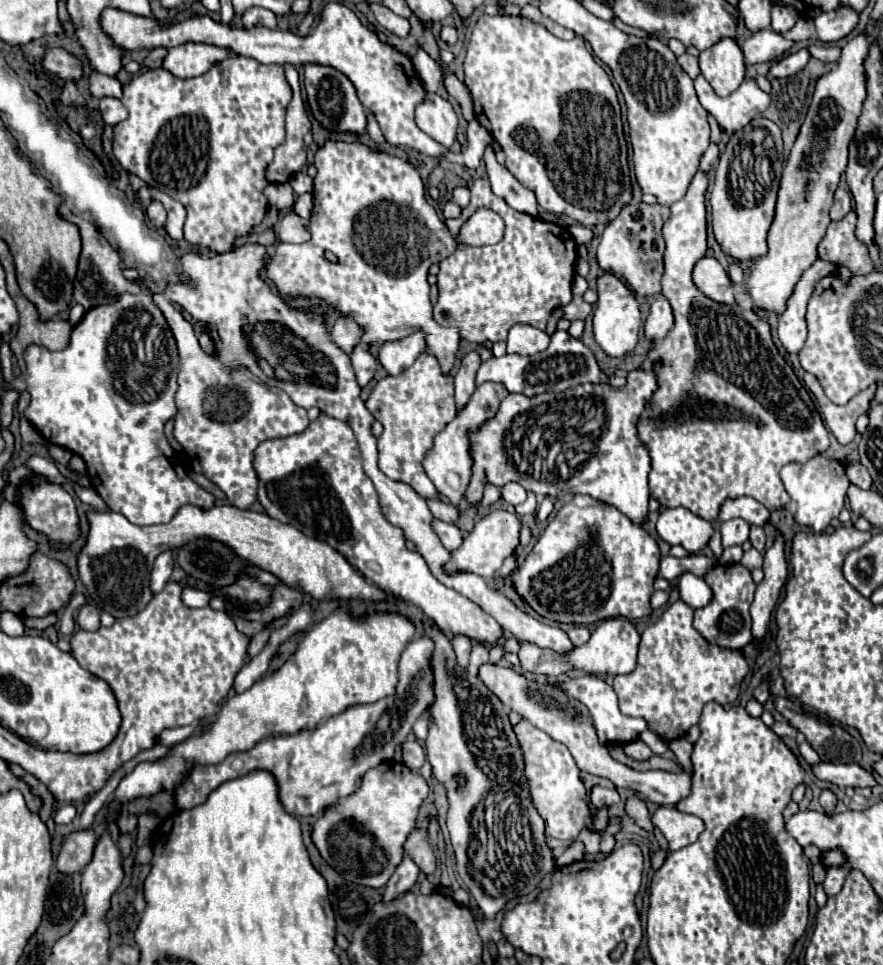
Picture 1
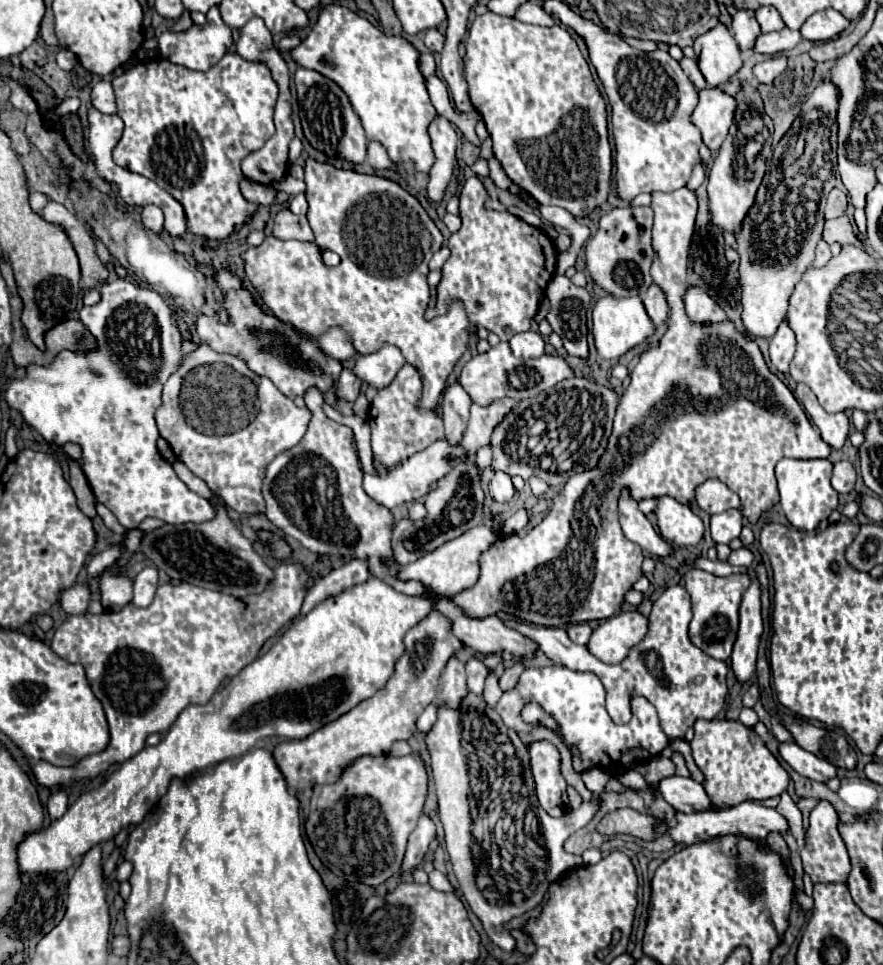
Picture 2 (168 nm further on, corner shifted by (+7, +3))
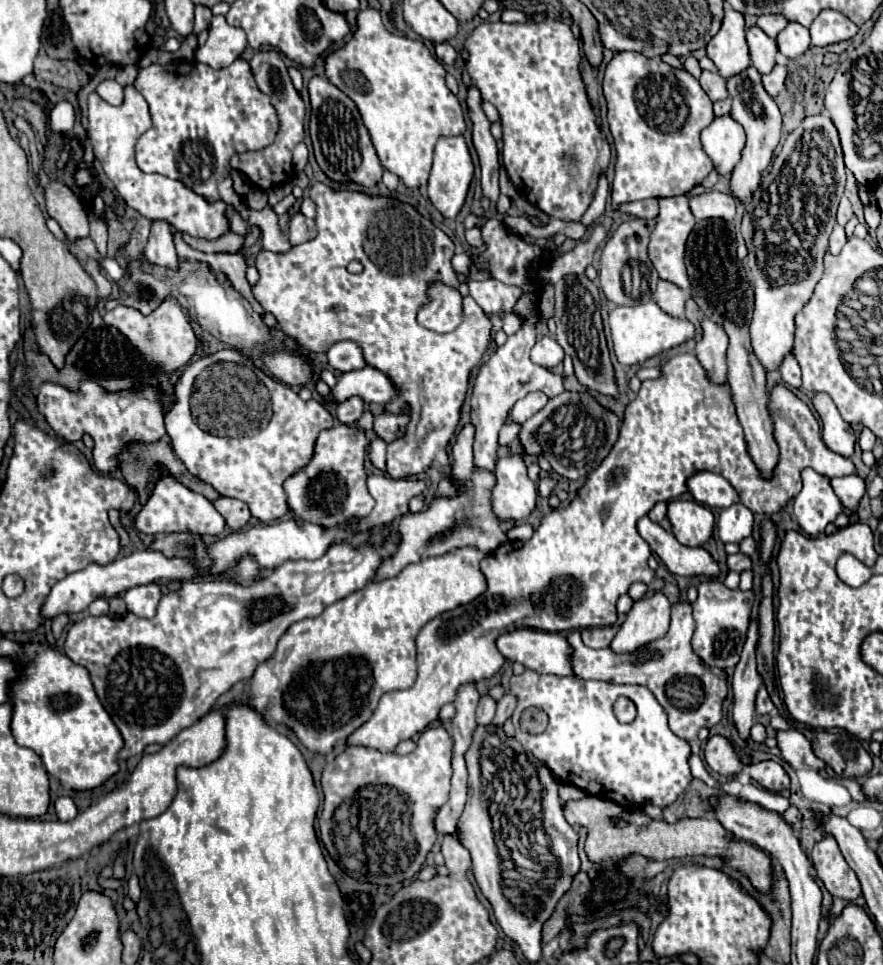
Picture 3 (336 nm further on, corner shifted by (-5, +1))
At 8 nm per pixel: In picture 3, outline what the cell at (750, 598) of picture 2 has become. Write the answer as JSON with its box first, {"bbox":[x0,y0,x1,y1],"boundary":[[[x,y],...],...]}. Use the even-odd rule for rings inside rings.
{"bbox":[732,622,762,740],"boundary":[[[750,622],[748,638],[732,676],[732,696],[734,696],[732,720],[742,740],[750,738],[750,728],[754,726],[754,700],[762,684],[762,676],[756,670],[756,644],[758,644],[758,622]]]}

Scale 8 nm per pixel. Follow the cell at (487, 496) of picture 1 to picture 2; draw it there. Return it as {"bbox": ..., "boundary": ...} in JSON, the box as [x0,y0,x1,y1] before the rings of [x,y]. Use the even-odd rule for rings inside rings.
{"bbox":[476,446,492,470],"boundary":[[[490,446],[480,448],[480,450],[476,452],[476,466],[478,466],[480,470],[484,470],[484,468],[488,468],[488,466],[490,466],[490,462],[492,462],[492,452],[490,452]]]}

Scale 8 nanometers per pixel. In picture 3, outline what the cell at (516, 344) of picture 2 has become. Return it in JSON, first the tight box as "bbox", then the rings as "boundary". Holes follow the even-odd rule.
{"bbox":[532,336,564,370],"boundary":[[[544,336],[544,338],[536,340],[536,344],[534,344],[534,348],[532,348],[532,362],[534,362],[534,364],[552,370],[552,368],[556,368],[562,360],[564,360],[564,350],[562,350],[562,346],[560,346],[554,338]]]}

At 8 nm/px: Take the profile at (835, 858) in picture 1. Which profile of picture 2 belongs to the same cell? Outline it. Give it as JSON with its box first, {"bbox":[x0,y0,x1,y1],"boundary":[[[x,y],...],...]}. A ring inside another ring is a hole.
{"bbox":[800,800,850,884],"boundary":[[[818,800],[814,810],[810,812],[810,826],[806,828],[806,844],[800,850],[804,872],[812,878],[814,884],[818,882],[844,882],[850,874],[850,858],[846,852],[846,844],[838,834],[838,814],[828,800]]]}

